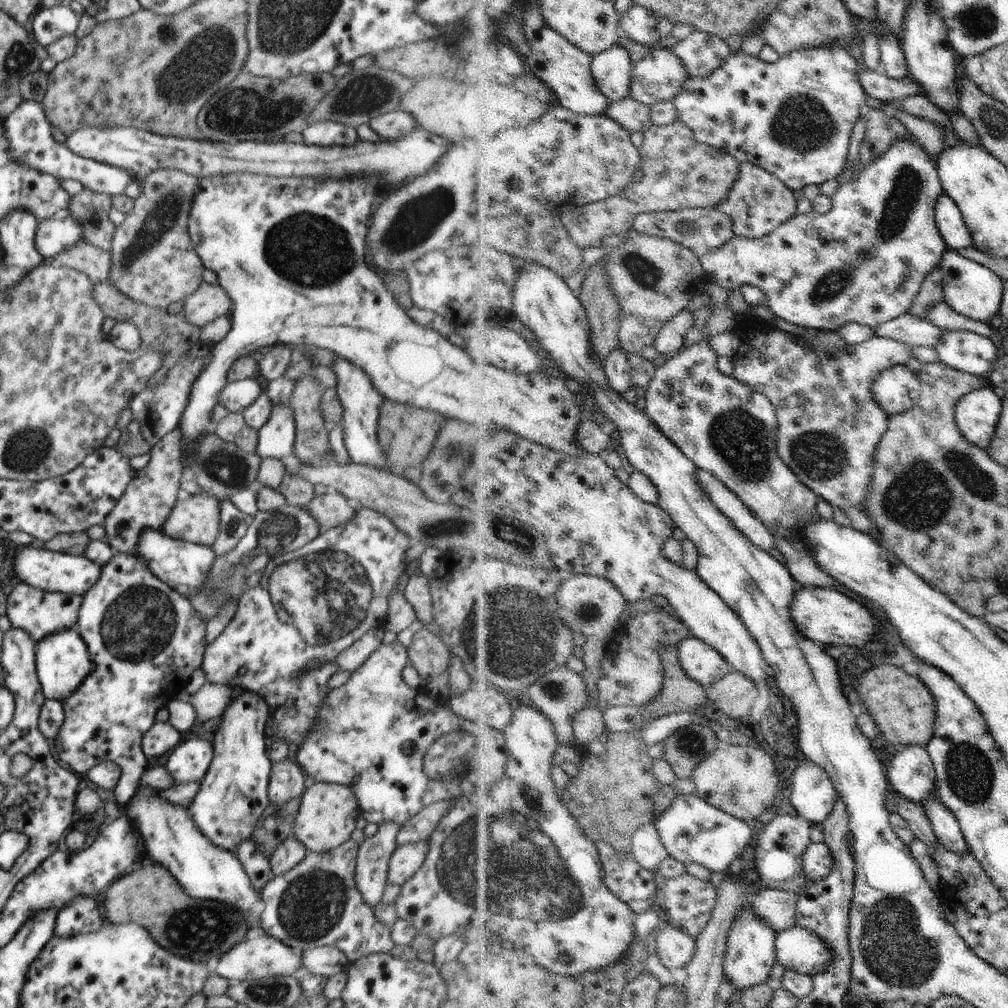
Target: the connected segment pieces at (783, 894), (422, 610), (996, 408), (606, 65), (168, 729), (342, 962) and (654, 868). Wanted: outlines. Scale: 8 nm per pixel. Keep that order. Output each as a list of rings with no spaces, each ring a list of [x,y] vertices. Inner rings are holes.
[[[769,888],[762,889],[752,903],[754,912],[766,920],[778,934],[799,925],[801,893]]]
[[[414,574],[405,586],[404,598],[414,608],[417,621],[427,623],[433,616],[433,600],[427,576]]]
[[[991,385],[972,390],[956,405],[955,418],[968,442],[987,449],[1002,414],[1000,393]]]
[[[622,41],[614,48],[595,55],[594,76],[600,90],[614,102],[622,102],[631,96],[634,69],[632,52]]]
[[[168,721],[154,723],[142,737],[142,752],[147,759],[160,758],[174,750],[185,737]]]
[[[321,946],[302,953],[302,966],[310,974],[316,974],[329,979],[346,970],[350,962],[347,956],[333,946]]]
[[[657,823],[648,824],[636,833],[633,855],[648,870],[656,873],[671,854],[662,840]]]

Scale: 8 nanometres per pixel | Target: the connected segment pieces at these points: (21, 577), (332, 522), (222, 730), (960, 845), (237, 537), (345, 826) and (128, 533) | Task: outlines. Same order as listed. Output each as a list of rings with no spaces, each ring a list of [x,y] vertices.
[[[30,544],[16,548],[13,559],[14,582],[24,582],[44,592],[58,592],[70,596],[83,596],[98,582],[101,568],[88,557],[46,550],[46,548]]]
[[[328,491],[324,495],[316,495],[304,507],[310,516],[318,522],[322,532],[340,524],[350,522],[356,516],[355,504],[347,499],[342,491]]]
[[[230,686],[234,690],[234,702],[226,708],[224,722],[220,724],[213,740],[214,758],[206,778],[200,782],[200,790],[192,804],[187,806],[198,830],[214,842],[214,846],[232,850],[253,836],[254,828],[263,820],[263,812],[268,806],[267,788],[272,764],[265,745],[268,731],[268,706],[260,694]]]
[[[935,793],[931,797],[933,798],[927,798],[921,804],[924,807],[924,812],[927,812],[928,818],[931,820],[932,830],[935,832],[936,838],[948,850],[966,852],[969,846],[962,834],[962,830],[960,830],[958,819],[947,806],[942,804]]]
[[[228,500],[220,501],[220,532],[212,544],[212,550],[218,557],[228,557],[231,550],[238,546],[247,531],[245,514]]]
[[[314,783],[300,796],[301,803],[295,818],[293,836],[298,838],[307,850],[330,852],[350,839],[360,816],[358,800],[352,788],[338,783]]]
[[[174,428],[151,448],[148,464],[132,477],[118,504],[112,508],[104,522],[107,543],[118,553],[133,553],[144,530],[163,530],[172,508],[176,506],[177,494],[182,480],[183,462],[182,432]]]

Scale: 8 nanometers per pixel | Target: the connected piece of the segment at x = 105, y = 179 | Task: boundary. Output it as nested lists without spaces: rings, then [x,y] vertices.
[[[25,97],[14,112],[7,116],[5,128],[8,142],[10,142],[10,148],[8,148],[10,158],[16,164],[24,164],[32,170],[52,174],[56,178],[78,180],[84,186],[84,189],[104,192],[104,194],[110,194],[110,196],[125,194],[126,186],[132,180],[135,180],[134,174],[124,170],[124,168],[108,166],[108,164],[81,157],[72,152],[67,146],[56,142],[50,133],[51,124],[45,117],[41,103],[31,100],[29,97]]]

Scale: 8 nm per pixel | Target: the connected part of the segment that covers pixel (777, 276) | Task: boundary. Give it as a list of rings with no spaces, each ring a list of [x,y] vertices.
[[[916,139],[900,140],[880,160],[876,160],[870,168],[866,168],[866,172],[858,178],[858,182],[850,182],[850,184],[841,184],[839,186],[837,193],[832,197],[834,206],[829,213],[820,214],[813,210],[809,214],[796,215],[793,220],[789,220],[786,224],[780,226],[776,232],[764,238],[737,236],[736,238],[731,238],[730,242],[724,244],[722,248],[718,248],[714,252],[708,252],[706,256],[701,256],[701,258],[709,275],[708,279],[711,282],[719,284],[729,291],[740,290],[747,284],[759,286],[766,292],[770,307],[780,317],[794,324],[818,330],[838,331],[844,328],[846,324],[857,322],[877,329],[878,326],[882,326],[888,321],[907,313],[914,306],[916,298],[920,296],[920,288],[922,288],[924,278],[942,262],[943,254],[948,246],[935,222],[936,204],[939,203],[942,195],[944,195],[943,182],[939,178],[939,170],[935,162],[932,162],[930,156],[920,148]]]

